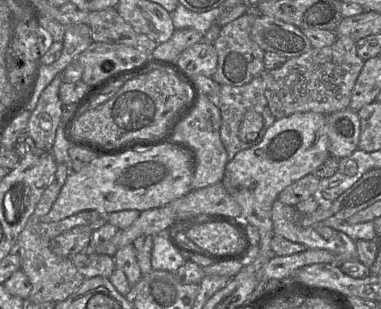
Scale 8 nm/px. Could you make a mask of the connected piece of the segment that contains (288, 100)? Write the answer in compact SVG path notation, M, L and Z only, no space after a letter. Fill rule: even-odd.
M338 36L336 41L323 48L312 47L300 56L288 58L278 68L264 71L264 95L267 99L272 115L277 119L294 113L316 112L324 115L349 108L351 94L356 79L360 74L364 62L356 50L356 41L347 36Z

